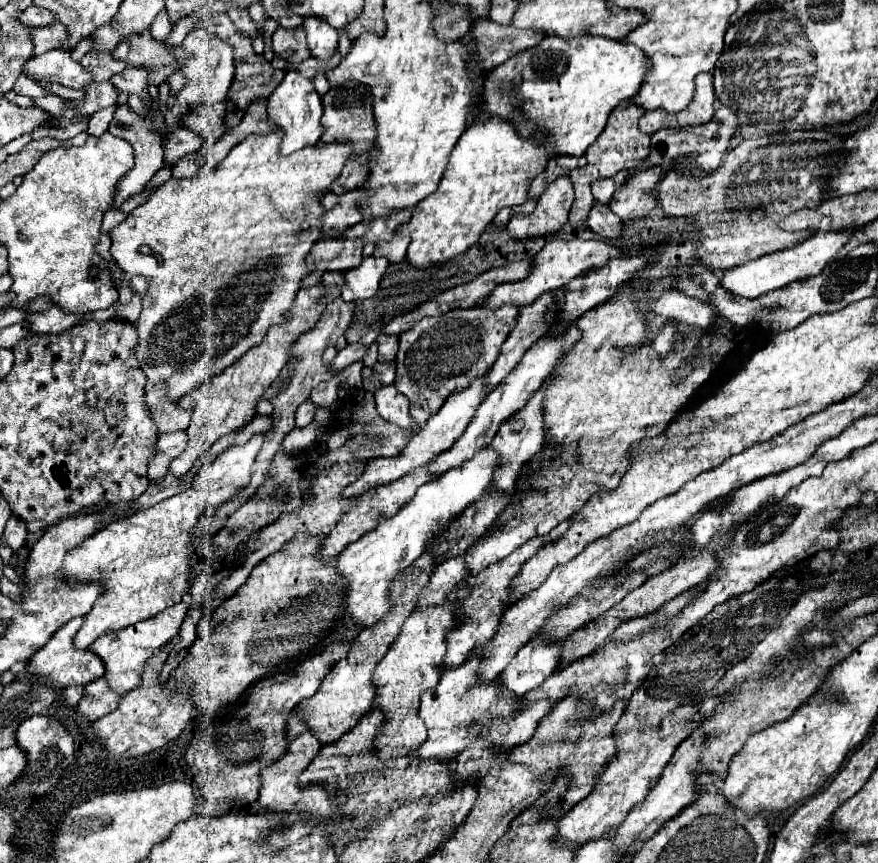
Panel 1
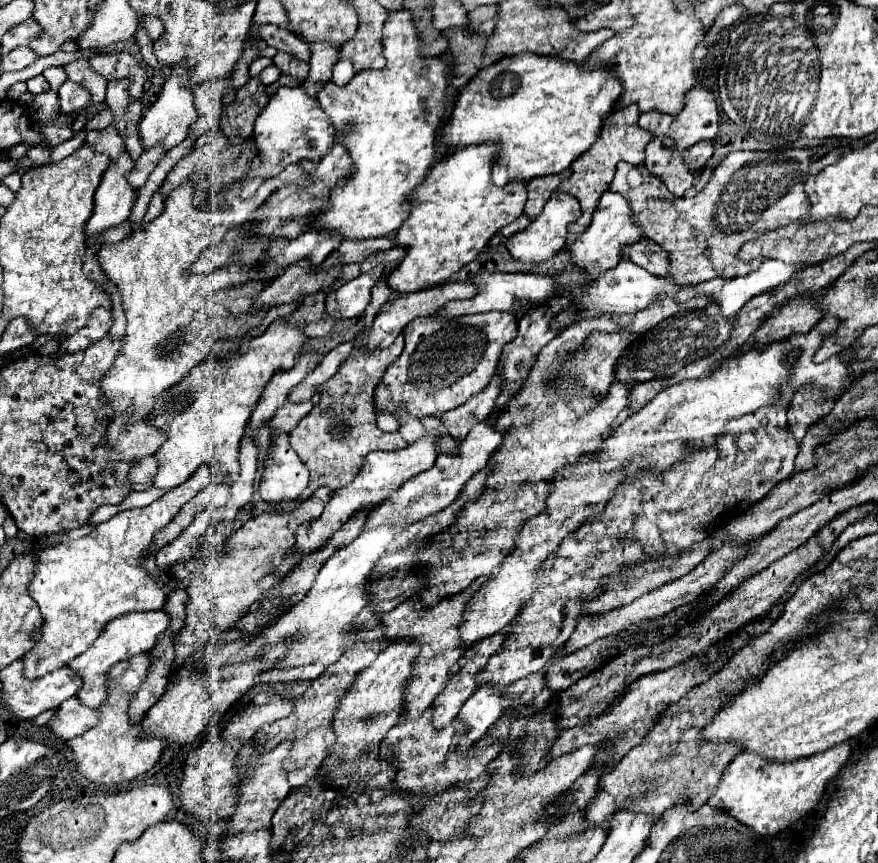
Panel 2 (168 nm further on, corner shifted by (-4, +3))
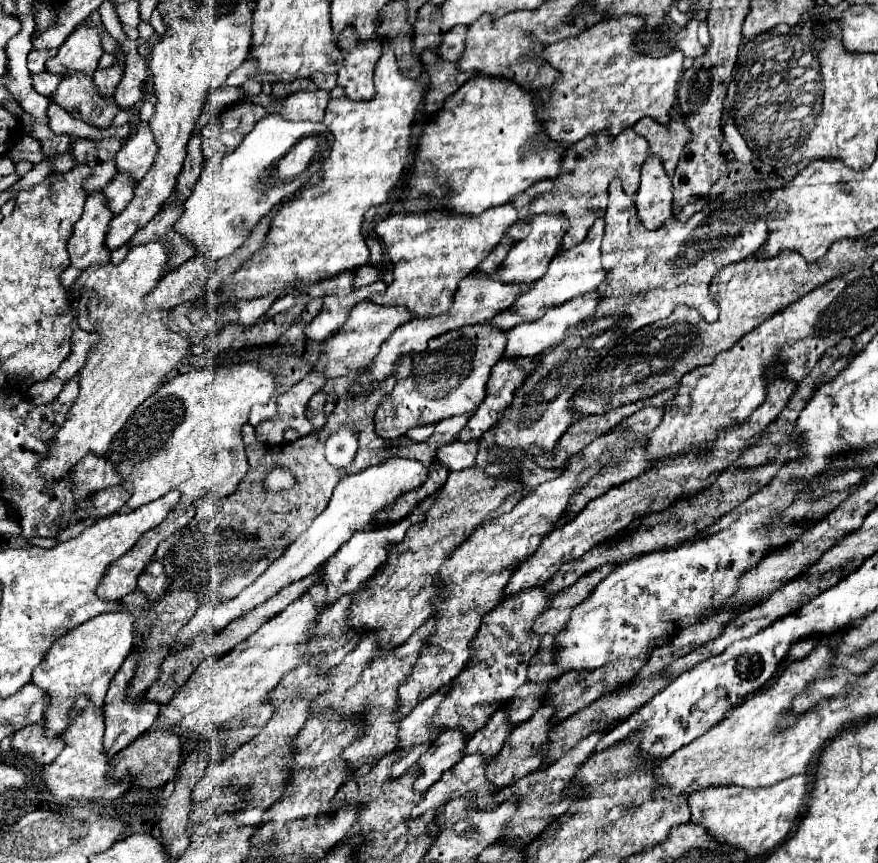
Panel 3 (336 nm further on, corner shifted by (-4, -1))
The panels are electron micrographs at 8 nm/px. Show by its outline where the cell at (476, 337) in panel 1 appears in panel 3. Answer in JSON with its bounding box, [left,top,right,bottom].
[374,323,506,439]

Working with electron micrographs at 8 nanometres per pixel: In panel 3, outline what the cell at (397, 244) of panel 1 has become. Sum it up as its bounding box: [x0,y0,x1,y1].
[352,265,378,289]

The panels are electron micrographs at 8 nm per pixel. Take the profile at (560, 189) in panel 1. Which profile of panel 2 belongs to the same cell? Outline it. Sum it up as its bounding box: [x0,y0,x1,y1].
[506,193,580,265]

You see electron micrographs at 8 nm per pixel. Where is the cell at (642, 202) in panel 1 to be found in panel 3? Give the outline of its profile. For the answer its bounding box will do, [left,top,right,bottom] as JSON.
[488,219,606,331]

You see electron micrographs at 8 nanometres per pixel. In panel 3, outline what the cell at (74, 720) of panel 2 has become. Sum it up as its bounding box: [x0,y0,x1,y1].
[12,723,62,765]

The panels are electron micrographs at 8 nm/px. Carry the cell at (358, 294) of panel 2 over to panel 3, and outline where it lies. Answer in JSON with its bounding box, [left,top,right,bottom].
[304,295,350,341]

